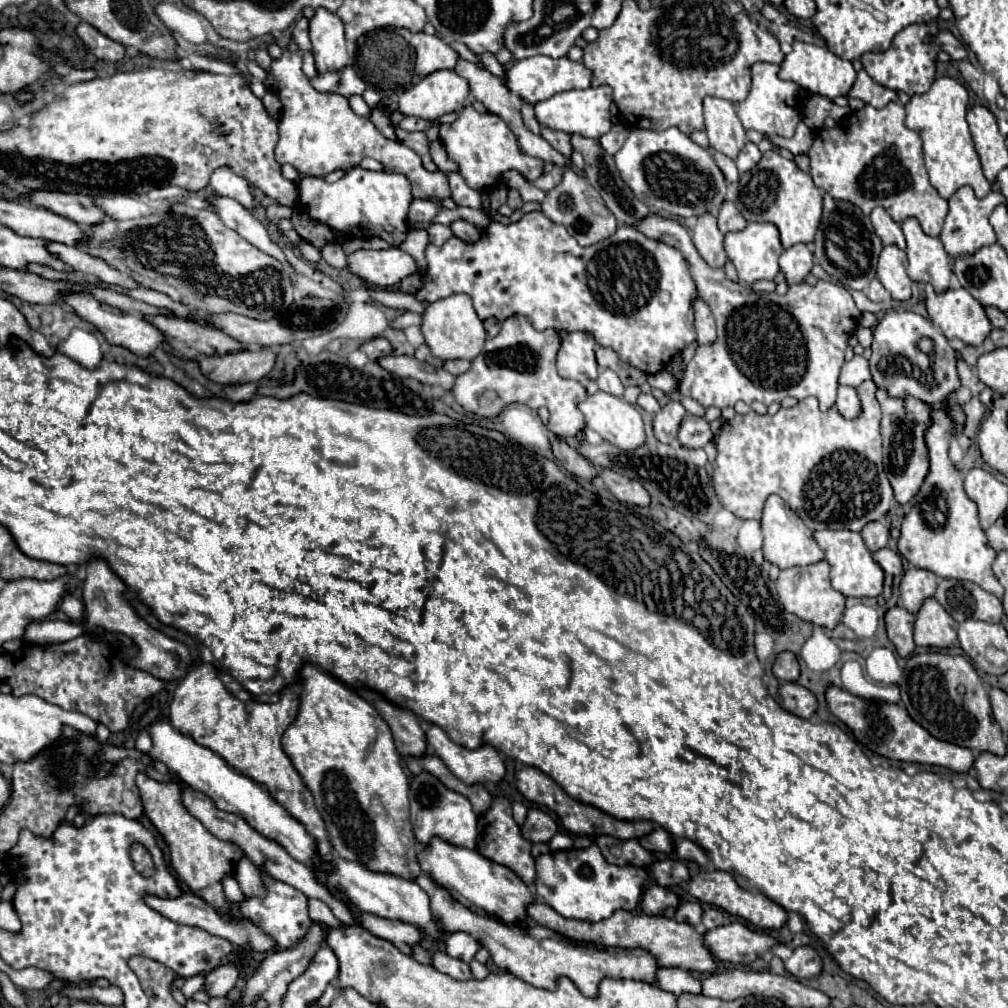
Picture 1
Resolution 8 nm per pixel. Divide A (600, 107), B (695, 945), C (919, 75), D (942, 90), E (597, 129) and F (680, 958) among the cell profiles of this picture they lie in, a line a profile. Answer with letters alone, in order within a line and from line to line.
A E
B F
C
D

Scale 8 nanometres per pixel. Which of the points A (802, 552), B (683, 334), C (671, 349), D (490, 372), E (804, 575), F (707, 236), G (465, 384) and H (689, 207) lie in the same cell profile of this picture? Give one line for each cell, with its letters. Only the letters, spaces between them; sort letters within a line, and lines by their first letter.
A
B C
D G
E
F
H

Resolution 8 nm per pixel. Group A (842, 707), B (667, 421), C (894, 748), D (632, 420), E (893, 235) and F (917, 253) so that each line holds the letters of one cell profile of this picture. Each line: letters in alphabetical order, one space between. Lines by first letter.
A C
B
D
E
F

